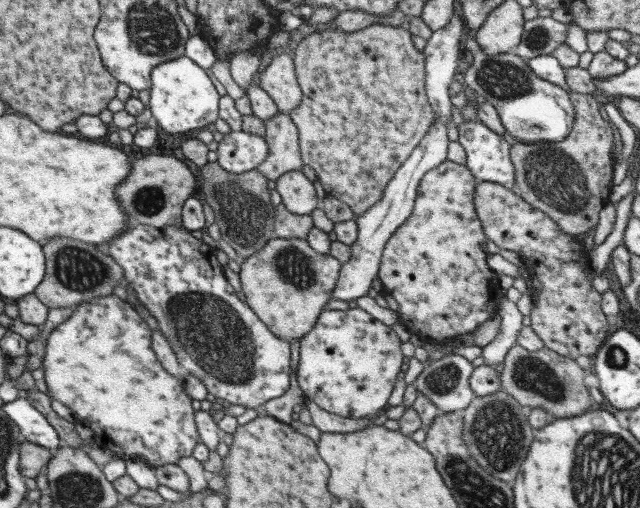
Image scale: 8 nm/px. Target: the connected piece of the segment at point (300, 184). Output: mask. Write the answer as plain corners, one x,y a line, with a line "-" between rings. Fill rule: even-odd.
300,170
288,171
275,181
281,204
289,213
307,215
315,209
317,195
311,181

